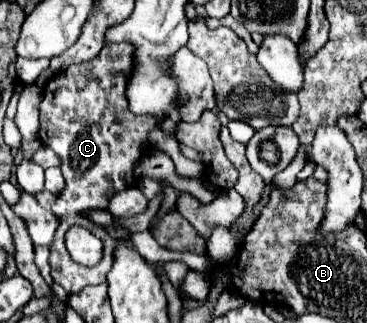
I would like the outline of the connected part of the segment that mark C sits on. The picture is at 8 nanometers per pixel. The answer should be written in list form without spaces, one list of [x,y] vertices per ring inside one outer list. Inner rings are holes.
[[[114,43],[104,45],[94,61],[70,65],[68,69],[54,73],[52,79],[44,85],[42,99],[42,121],[40,121],[40,141],[50,147],[60,157],[60,169],[66,181],[64,191],[58,195],[52,205],[52,213],[58,217],[60,225],[50,243],[50,267],[54,283],[62,285],[68,293],[78,293],[86,285],[106,283],[106,275],[114,263],[114,249],[120,245],[120,239],[114,239],[106,229],[92,219],[88,219],[82,209],[106,209],[108,201],[120,189],[136,185],[134,167],[140,157],[150,149],[148,133],[158,125],[150,115],[130,113],[126,101],[126,83],[132,77],[134,69],[134,45]],[[72,225],[82,225],[90,229],[96,237],[104,241],[104,257],[96,267],[82,267],[74,263],[64,247],[64,233]]]

